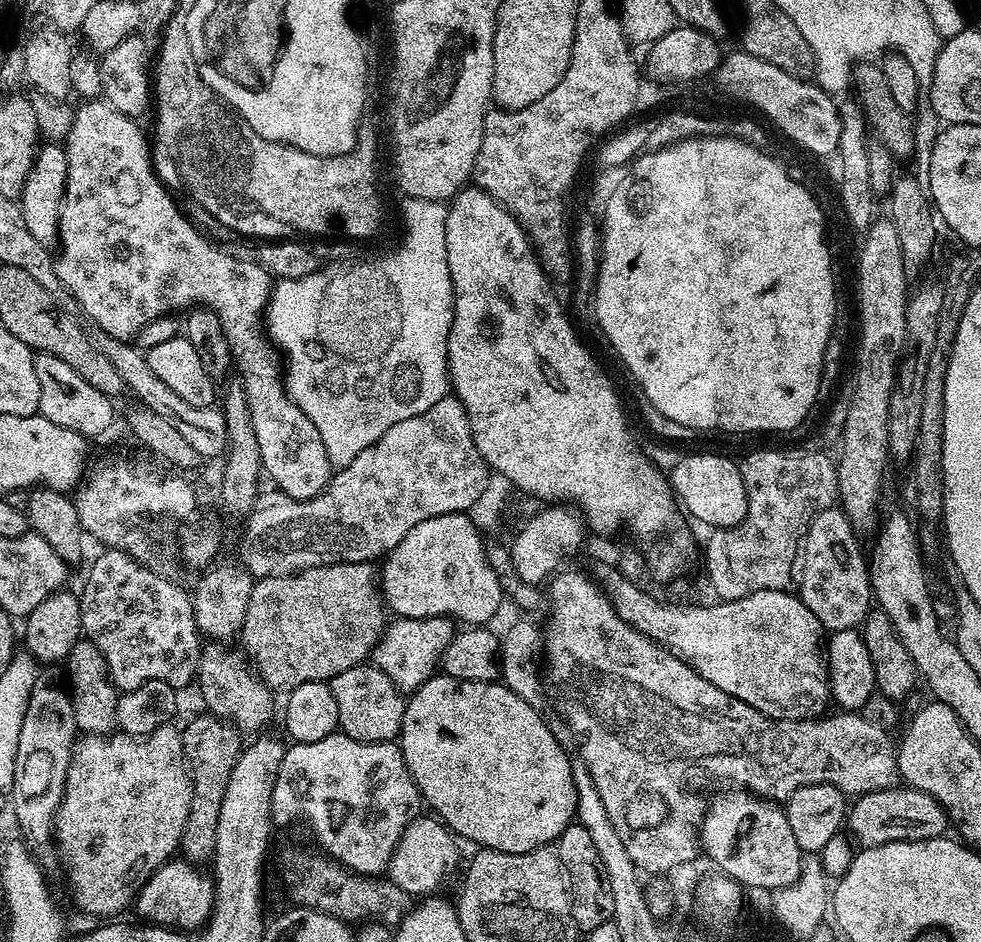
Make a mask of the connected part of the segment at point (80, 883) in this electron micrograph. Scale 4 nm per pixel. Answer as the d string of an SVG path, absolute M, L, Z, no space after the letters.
M164 724L148 736L127 736L125 732L93 736L84 734L75 741L72 757L68 759L68 769L64 779L64 794L60 797L60 809L56 812L54 825L54 844L60 847L60 864L68 875L68 888L72 891L72 900L84 912L100 918L116 918L124 907L131 905L136 899L136 893L167 860L177 855L182 830L186 826L186 818L190 814L190 798L192 797L192 780L188 777L188 769L184 762L184 738L179 727Z

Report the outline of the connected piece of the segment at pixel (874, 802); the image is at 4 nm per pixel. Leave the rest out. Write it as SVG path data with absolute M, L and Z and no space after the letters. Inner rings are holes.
M893 786L857 795L846 812L847 835L860 848L873 848L899 840L934 840L943 837L947 833L944 831L949 831L949 828L950 821L944 807L930 798L930 794L907 786Z

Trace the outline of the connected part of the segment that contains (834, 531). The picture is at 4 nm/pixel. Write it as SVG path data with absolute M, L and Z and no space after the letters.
M839 506L822 510L809 522L804 534L802 551L798 556L798 595L810 614L818 618L821 629L829 633L859 629L874 604L866 556L860 553L856 539L856 529Z

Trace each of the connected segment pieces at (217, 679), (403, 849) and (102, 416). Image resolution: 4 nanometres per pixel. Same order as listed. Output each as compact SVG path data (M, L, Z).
M208 642L203 645L198 669L198 685L200 684L200 696L204 699L204 704L209 713L218 716L222 720L227 720L236 725L241 733L260 734L272 720L272 715L277 715L278 700L273 689L268 684L255 667L250 663L247 655L243 651L223 652L223 647L215 643Z
M424 815L413 819L403 831L386 873L387 879L414 898L437 893L458 862L459 843L453 833L437 817Z
M45 352L39 353L36 356L36 373L40 391L39 415L85 438L100 436L111 426L113 401L94 390L94 386L90 386L90 382L86 382L86 378L82 378L82 374L77 374L71 366L66 366L62 358L54 358Z

